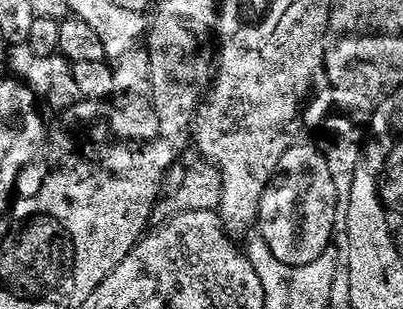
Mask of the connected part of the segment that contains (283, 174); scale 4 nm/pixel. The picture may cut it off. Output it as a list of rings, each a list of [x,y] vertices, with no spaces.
[[[320,148],[293,149],[287,155],[283,155],[283,159],[271,175],[271,183],[265,192],[261,212],[261,237],[270,247],[272,255],[288,266],[304,267],[320,259],[323,251],[327,251],[334,244],[333,233],[337,232],[335,181],[331,179],[331,166],[327,163],[327,158],[321,154]]]

